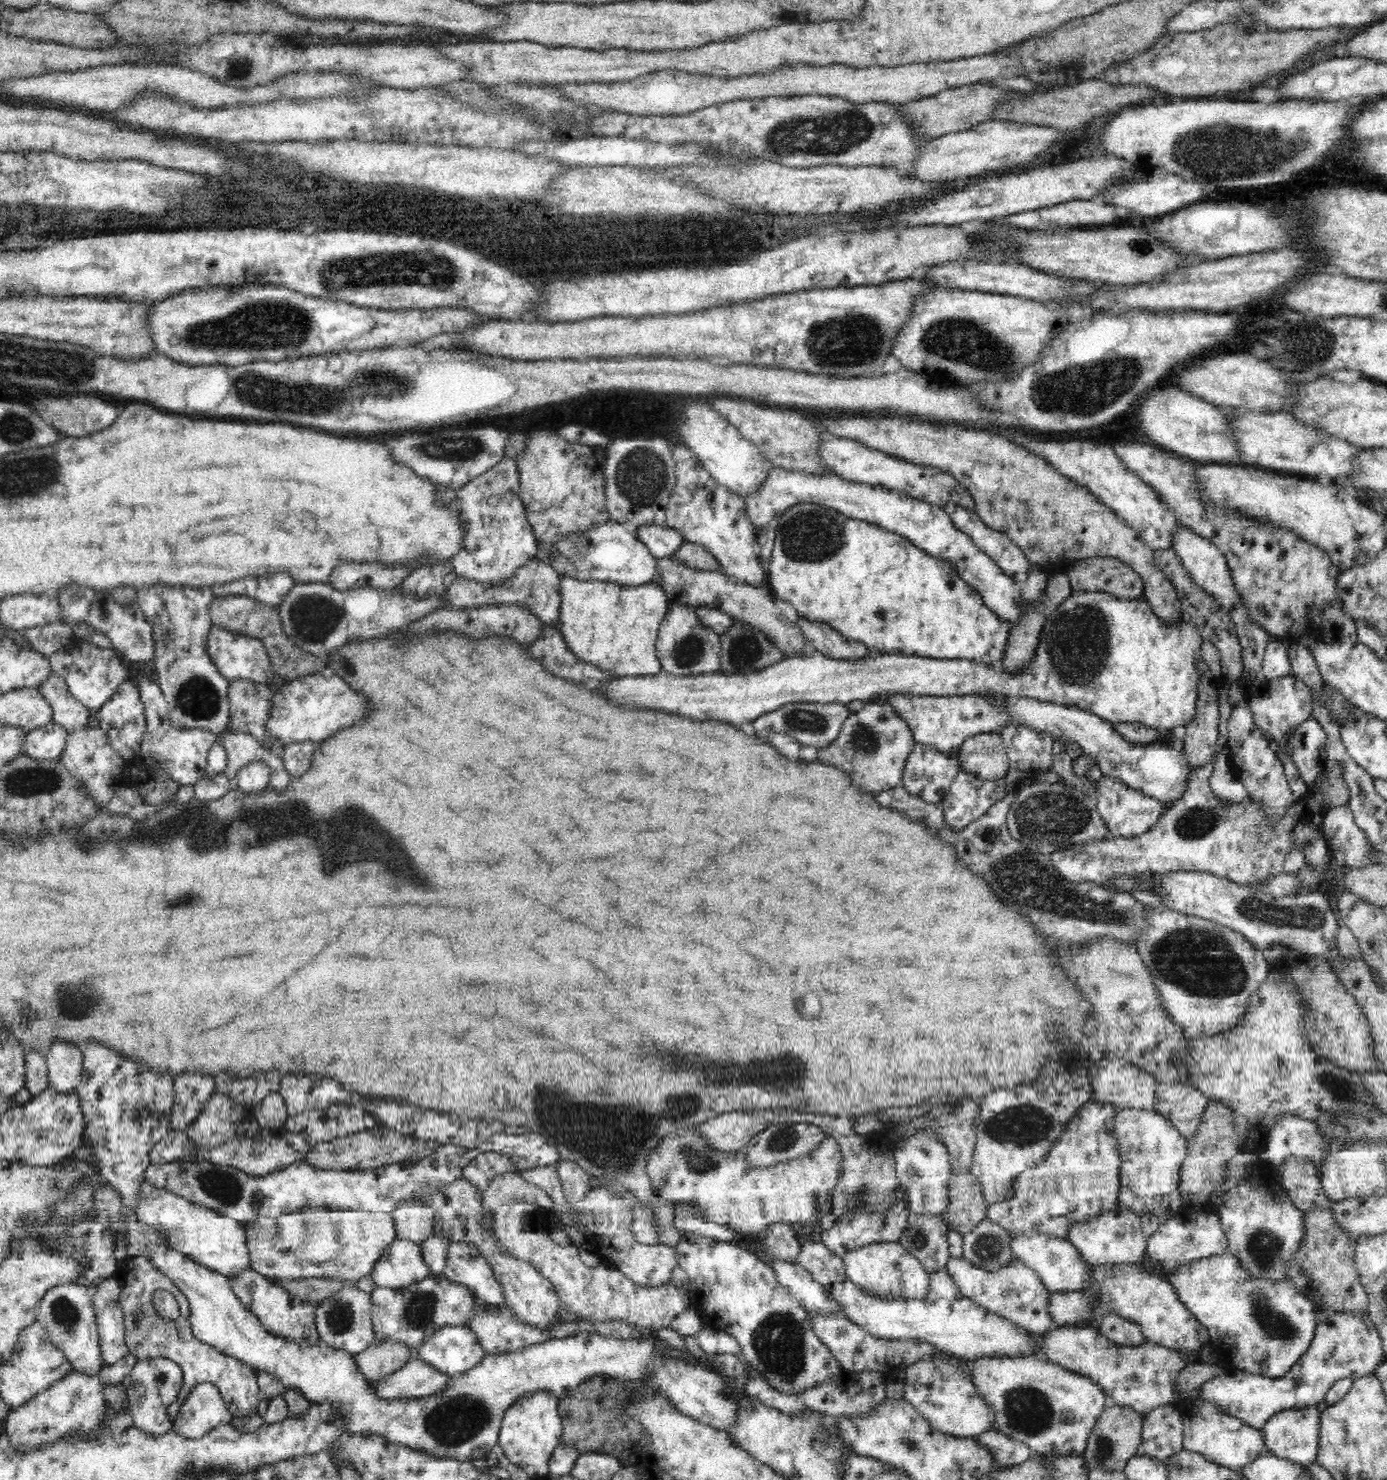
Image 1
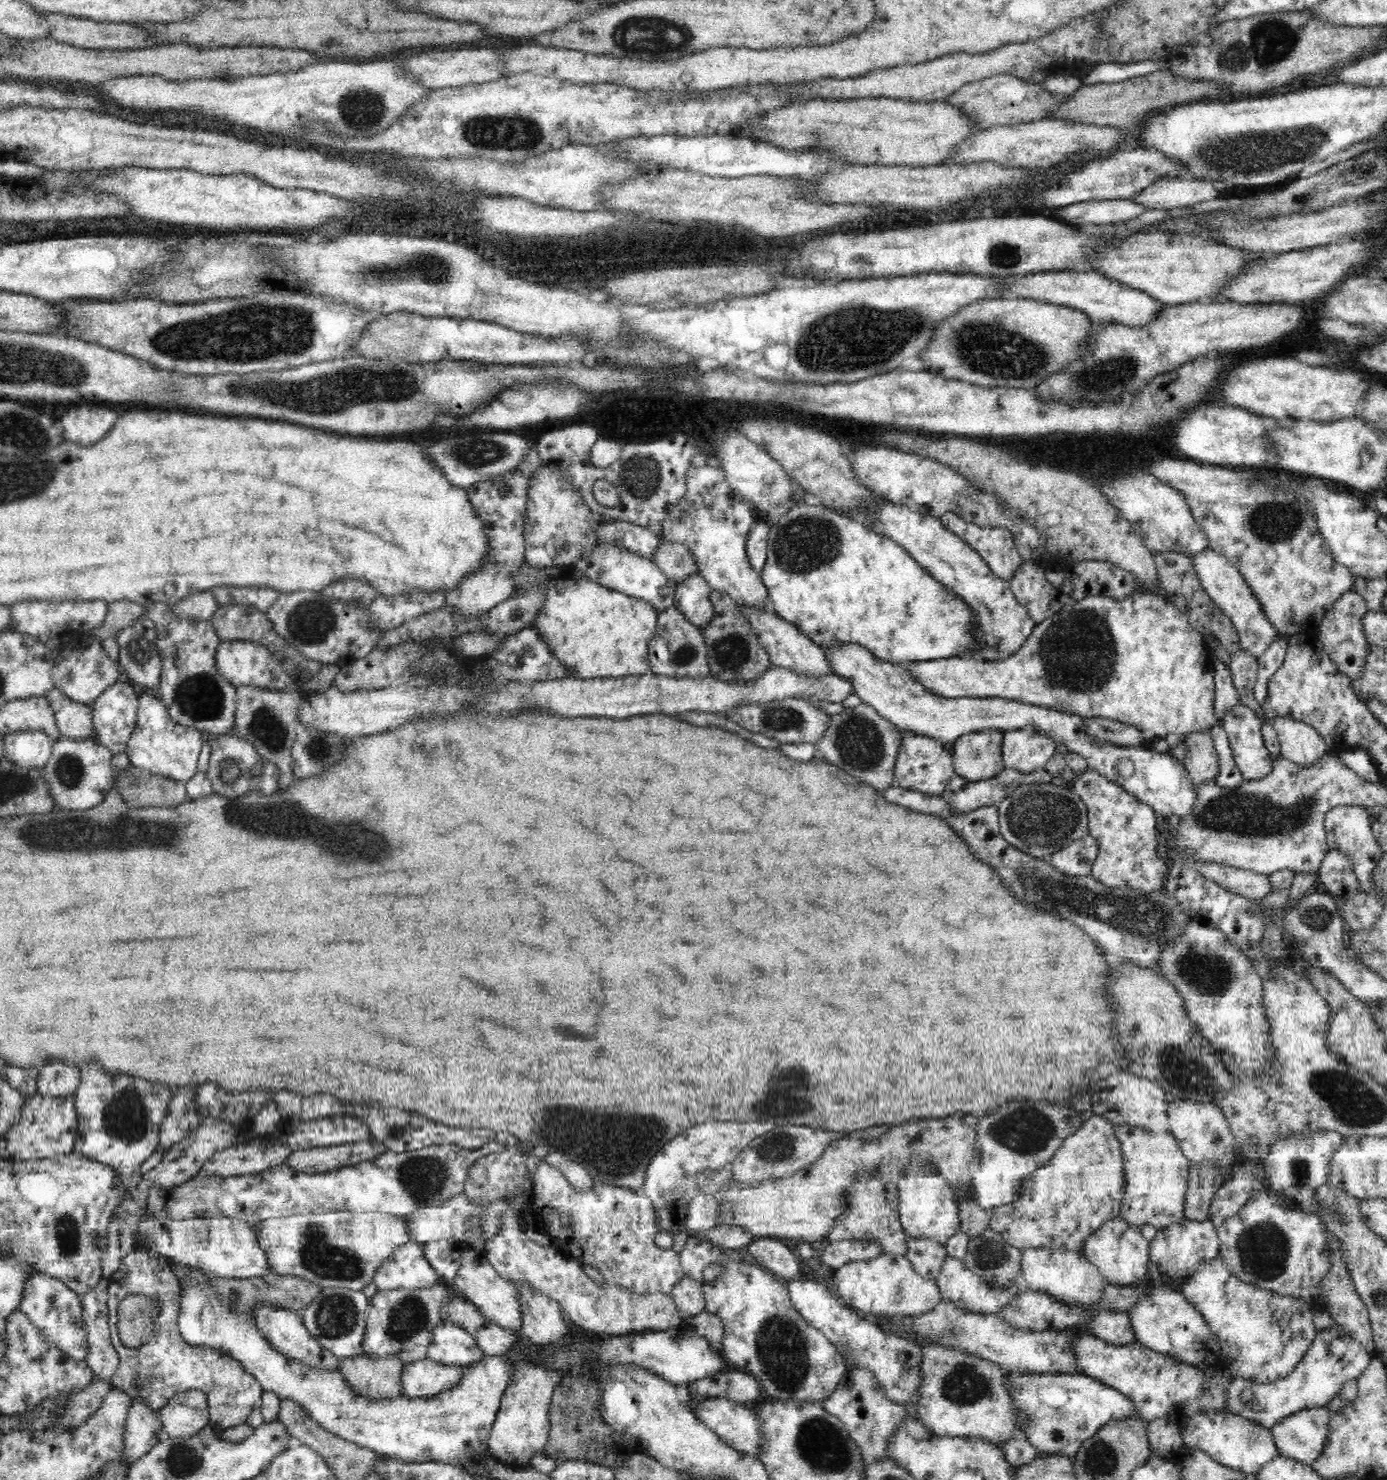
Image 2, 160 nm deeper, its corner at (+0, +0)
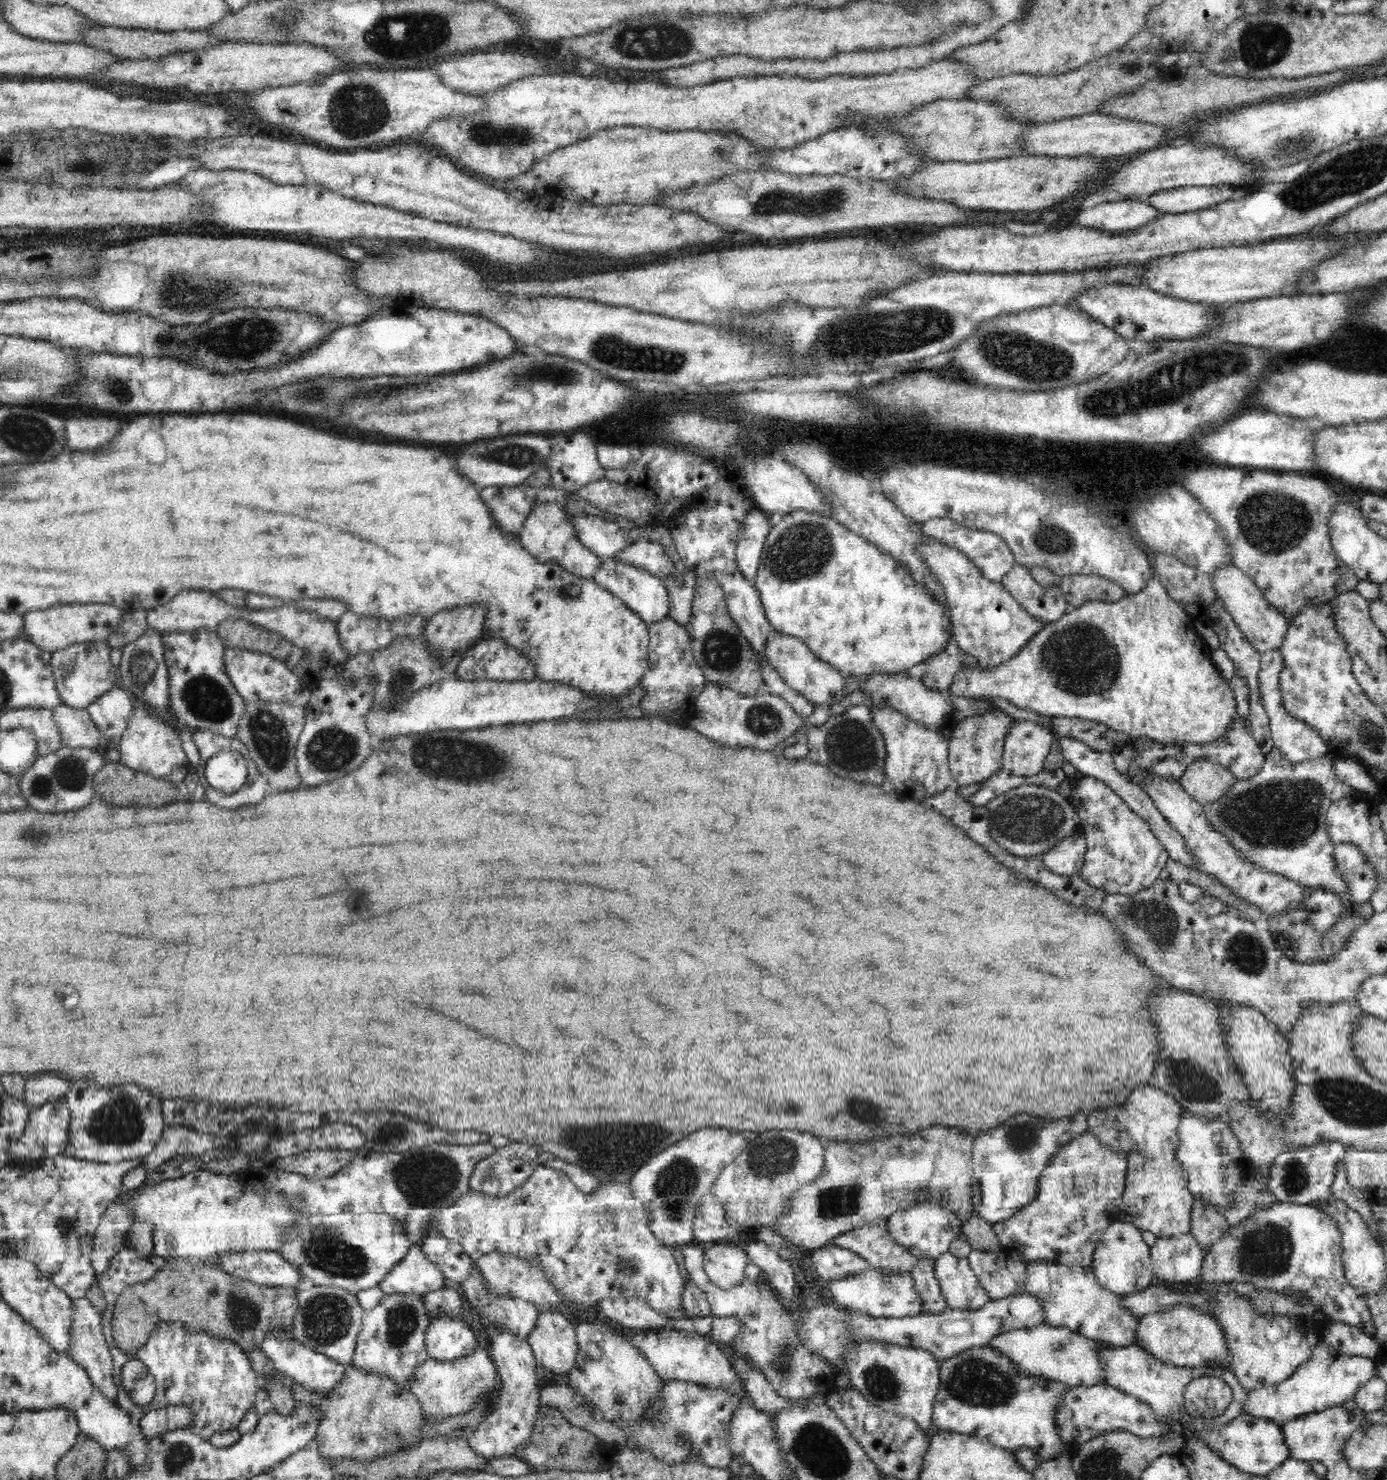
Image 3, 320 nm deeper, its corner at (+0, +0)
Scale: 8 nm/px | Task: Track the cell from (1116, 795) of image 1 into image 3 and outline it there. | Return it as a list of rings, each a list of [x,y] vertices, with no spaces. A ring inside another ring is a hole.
[[[1084,775],[1073,783],[1069,798],[1078,809],[1082,821],[1080,833],[1084,834],[1087,842],[1081,877],[1110,894],[1133,895],[1136,891],[1150,888],[1167,866],[1169,854],[1145,818],[1138,816],[1104,779],[1090,775]]]

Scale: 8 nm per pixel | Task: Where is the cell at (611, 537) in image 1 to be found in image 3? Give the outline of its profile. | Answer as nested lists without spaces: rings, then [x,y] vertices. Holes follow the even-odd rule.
[[[616,557],[601,560],[598,570],[592,576],[595,581],[612,594],[620,597],[630,609],[636,611],[648,624],[658,622],[669,614],[670,595],[663,577],[650,573],[635,563],[620,561]]]

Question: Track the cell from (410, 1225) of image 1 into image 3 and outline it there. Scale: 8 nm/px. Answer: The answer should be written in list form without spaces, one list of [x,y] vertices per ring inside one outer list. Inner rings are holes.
[[[539,1165],[528,1183],[509,1196],[492,1197],[471,1191],[457,1199],[452,1206],[432,1211],[426,1237],[458,1242],[474,1262],[496,1249],[535,1259],[548,1277],[552,1277],[561,1294],[573,1302],[576,1300],[585,1309],[596,1310],[596,1304],[602,1298],[618,1297],[639,1297],[660,1314],[666,1314],[670,1309],[680,1309],[685,1280],[678,1261],[672,1254],[672,1248],[656,1238],[649,1226],[646,1206],[625,1182],[601,1184],[593,1193],[583,1194],[564,1172]]]

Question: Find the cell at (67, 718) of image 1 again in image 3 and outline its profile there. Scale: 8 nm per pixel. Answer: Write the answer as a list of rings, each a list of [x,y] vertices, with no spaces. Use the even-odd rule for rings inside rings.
[[[60,704],[52,710],[54,721],[60,729],[63,745],[105,749],[100,729],[94,723],[87,708],[75,708]]]

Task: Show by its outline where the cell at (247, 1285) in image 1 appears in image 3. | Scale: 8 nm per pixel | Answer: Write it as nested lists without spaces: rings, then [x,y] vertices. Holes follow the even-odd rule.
[[[285,1327],[270,1329],[264,1334],[260,1345],[268,1358],[274,1361],[276,1368],[292,1377],[294,1381],[302,1383],[308,1389],[323,1391],[324,1393],[330,1392],[340,1382],[347,1368],[347,1365],[306,1346],[302,1341],[296,1339],[292,1329]]]

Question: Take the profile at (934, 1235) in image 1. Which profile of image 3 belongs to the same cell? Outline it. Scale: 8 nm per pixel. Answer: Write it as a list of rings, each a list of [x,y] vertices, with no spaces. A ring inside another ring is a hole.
[[[922,1257],[910,1272],[915,1278],[916,1289],[919,1290],[920,1297],[923,1299],[926,1313],[937,1313],[947,1308],[936,1278],[935,1266],[935,1258]]]

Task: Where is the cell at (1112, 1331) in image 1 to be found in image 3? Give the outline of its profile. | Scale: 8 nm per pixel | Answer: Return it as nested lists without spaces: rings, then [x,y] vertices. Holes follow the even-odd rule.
[[[1044,1259],[1030,1261],[1025,1272],[1025,1290],[1042,1300],[1048,1325],[1067,1326],[1086,1338],[1104,1340],[1116,1347],[1136,1343],[1138,1318],[1120,1305],[1116,1294],[1098,1282],[1091,1266],[1066,1265]]]

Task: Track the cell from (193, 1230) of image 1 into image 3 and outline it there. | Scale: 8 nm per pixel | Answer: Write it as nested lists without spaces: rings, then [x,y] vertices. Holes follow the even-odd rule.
[[[246,1249],[229,1250],[217,1255],[212,1259],[212,1263],[226,1274],[233,1275],[239,1279],[252,1281],[264,1286],[301,1286],[307,1285],[307,1281],[300,1276],[300,1273],[280,1256],[277,1250]]]

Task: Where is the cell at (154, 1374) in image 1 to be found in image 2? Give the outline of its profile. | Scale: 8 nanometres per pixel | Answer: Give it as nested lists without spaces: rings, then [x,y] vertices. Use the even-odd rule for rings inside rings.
[[[133,1398],[123,1432],[126,1461],[134,1462],[168,1436],[160,1421],[159,1409],[152,1409],[144,1398]]]

